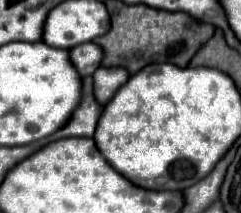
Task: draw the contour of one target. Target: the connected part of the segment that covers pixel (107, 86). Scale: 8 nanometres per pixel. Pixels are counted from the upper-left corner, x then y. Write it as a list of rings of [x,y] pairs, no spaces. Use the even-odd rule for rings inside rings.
[[[97,68],[93,72],[93,94],[99,104],[105,104],[113,98],[115,90],[127,82],[129,74],[125,68]]]

